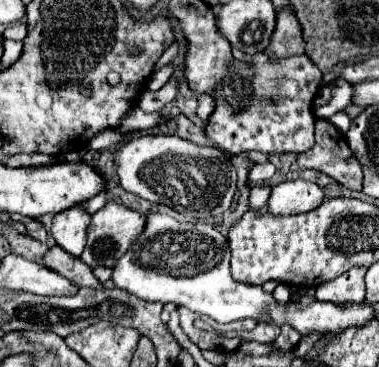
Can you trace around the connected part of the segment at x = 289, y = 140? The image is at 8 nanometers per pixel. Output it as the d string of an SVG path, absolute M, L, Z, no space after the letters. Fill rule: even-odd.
M265 52L253 56L251 68L255 70L255 76L249 84L249 90L255 94L253 106L241 114L233 114L231 106L219 102L209 118L209 126L207 126L209 140L231 154L249 152L249 150L259 150L262 153L299 154L309 150L311 144L315 144L313 138L315 116L311 114L311 100L321 86L319 68L315 68L315 64L305 54L283 60L271 60ZM267 96L279 96L277 104Z

